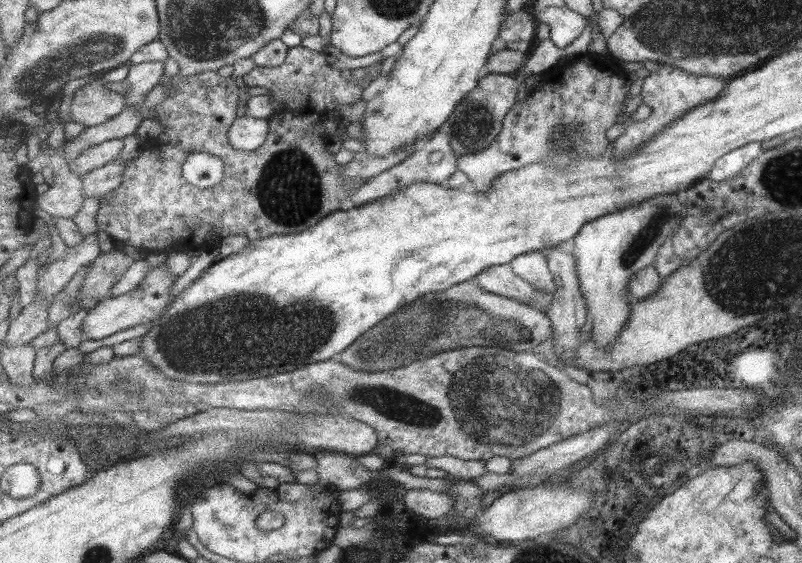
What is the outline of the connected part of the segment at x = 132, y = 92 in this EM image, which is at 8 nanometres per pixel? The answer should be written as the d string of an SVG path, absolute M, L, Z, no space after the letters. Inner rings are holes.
M143 62L139 65L129 66L126 80L129 90L125 93L127 107L134 110L134 106L145 104L151 90L161 84L165 74L165 62Z

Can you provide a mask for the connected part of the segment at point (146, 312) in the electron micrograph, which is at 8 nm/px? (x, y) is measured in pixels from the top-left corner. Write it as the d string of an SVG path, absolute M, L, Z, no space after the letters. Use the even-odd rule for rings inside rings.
M166 263L159 265L152 271L147 272L143 281L128 293L118 295L116 297L107 296L91 309L81 325L84 340L101 340L109 338L117 334L135 328L139 324L147 324L147 322L158 321L165 313L165 308L169 307L172 302L171 290L177 282L177 277L172 275L166 269Z

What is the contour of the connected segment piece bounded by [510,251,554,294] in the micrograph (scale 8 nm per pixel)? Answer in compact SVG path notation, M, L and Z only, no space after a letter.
M541 251L523 253L514 258L510 264L523 280L530 282L537 290L549 294L554 291L554 282Z

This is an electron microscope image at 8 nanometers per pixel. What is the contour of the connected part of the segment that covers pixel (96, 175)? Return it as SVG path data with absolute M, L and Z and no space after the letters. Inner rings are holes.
M119 157L107 166L99 168L93 173L83 177L84 193L87 197L103 197L119 188L124 181L127 161L120 160Z

